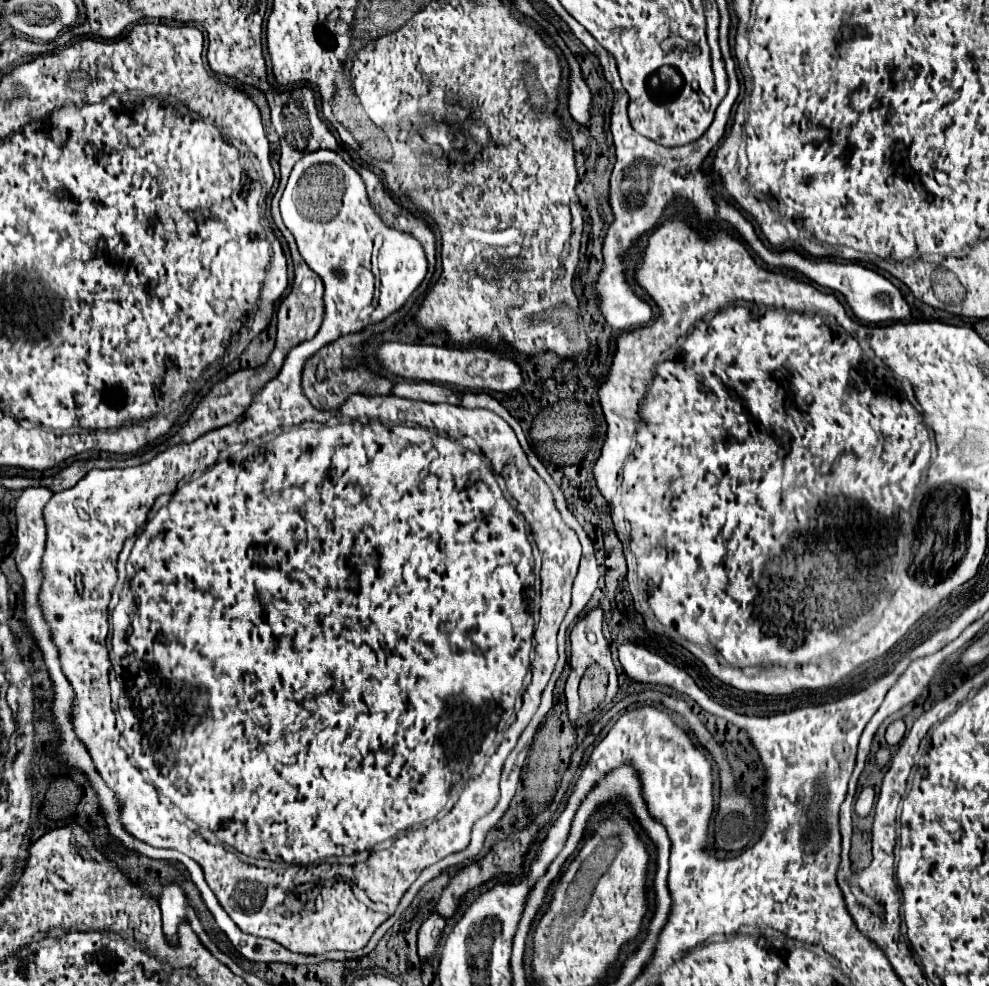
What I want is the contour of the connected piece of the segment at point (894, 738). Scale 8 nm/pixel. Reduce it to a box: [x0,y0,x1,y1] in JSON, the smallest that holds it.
[886,720,906,744]

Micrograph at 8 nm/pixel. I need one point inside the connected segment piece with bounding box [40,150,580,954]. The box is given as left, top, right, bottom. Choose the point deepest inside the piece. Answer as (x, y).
(307, 626)

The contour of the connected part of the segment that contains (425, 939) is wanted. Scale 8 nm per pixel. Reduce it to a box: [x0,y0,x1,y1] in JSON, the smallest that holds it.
[418,912,446,960]

